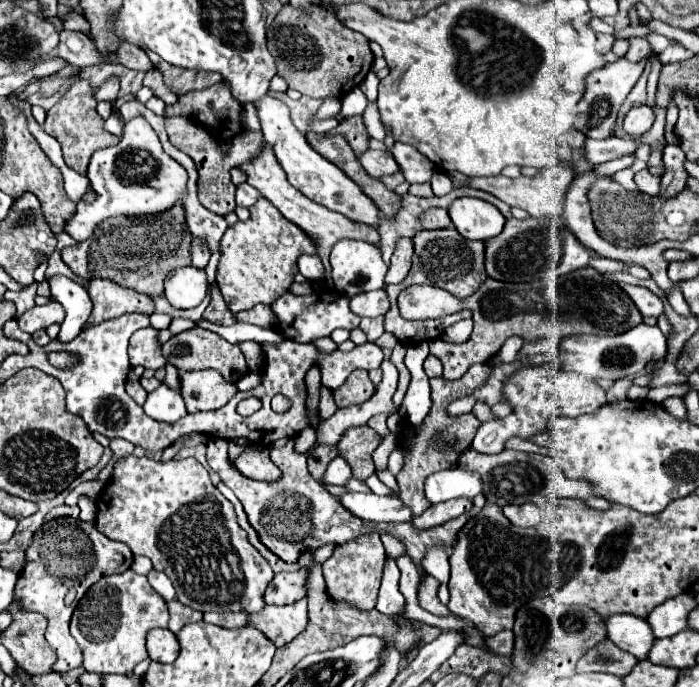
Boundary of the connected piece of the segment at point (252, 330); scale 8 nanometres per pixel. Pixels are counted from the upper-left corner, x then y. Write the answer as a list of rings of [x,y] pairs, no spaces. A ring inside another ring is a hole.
[[[203,319],[197,325],[203,327],[203,329],[209,329],[209,331],[215,331],[217,335],[225,337],[229,343],[255,341],[255,343],[277,345],[277,343],[286,339],[276,329],[261,329],[261,327],[255,327],[255,325],[239,325],[239,323],[235,323],[231,327],[215,327],[215,325],[211,325],[211,323],[203,321]]]

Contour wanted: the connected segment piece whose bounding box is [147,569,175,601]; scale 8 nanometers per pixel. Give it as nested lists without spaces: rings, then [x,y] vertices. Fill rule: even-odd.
[[[151,569],[151,571],[149,571],[149,575],[147,575],[147,579],[149,579],[151,587],[163,595],[163,599],[165,599],[165,601],[175,599],[175,589],[173,589],[173,583],[169,581],[169,577],[167,577],[165,573]]]

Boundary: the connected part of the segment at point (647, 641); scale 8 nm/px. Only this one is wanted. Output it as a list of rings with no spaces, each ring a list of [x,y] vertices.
[[[619,613],[619,615],[605,619],[605,625],[607,625],[609,639],[617,647],[635,655],[637,659],[647,659],[647,655],[655,643],[655,635],[653,635],[651,625],[645,619],[639,619],[629,613],[625,613],[625,615]]]

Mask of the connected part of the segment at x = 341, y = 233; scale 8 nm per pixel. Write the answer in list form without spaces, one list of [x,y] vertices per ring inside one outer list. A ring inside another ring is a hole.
[[[265,145],[261,149],[261,153],[257,155],[257,159],[253,159],[251,163],[243,163],[241,169],[247,173],[247,183],[253,185],[265,199],[269,199],[289,221],[293,221],[295,225],[299,225],[305,233],[311,233],[311,237],[315,239],[317,243],[317,255],[321,257],[323,265],[325,265],[325,281],[331,283],[331,277],[329,277],[329,251],[331,247],[339,241],[339,239],[363,239],[363,241],[369,241],[373,245],[377,245],[377,231],[369,225],[363,225],[363,223],[355,223],[355,221],[349,221],[347,217],[343,217],[341,213],[333,213],[329,211],[327,207],[323,205],[315,205],[311,199],[307,199],[301,191],[297,191],[285,177],[285,171],[277,165],[277,159],[273,157],[273,151]]]

